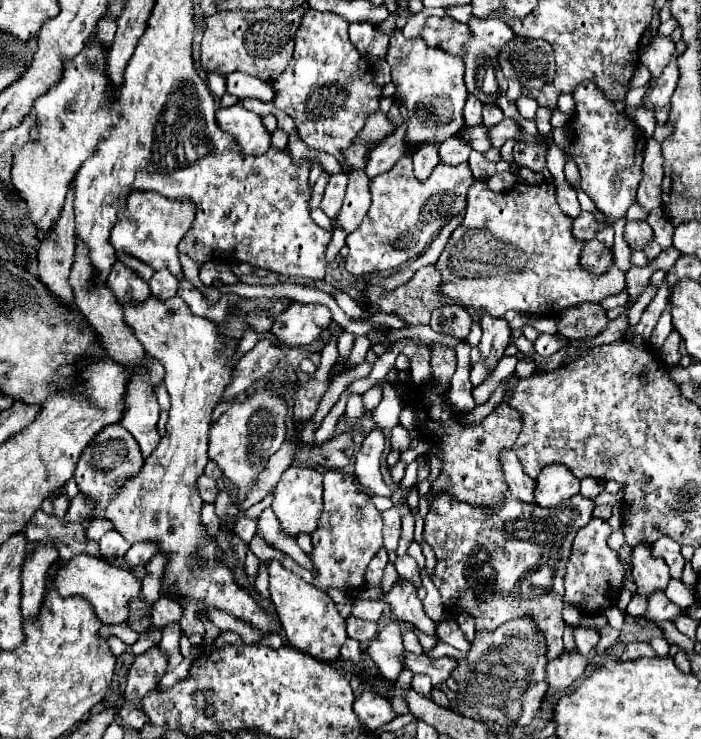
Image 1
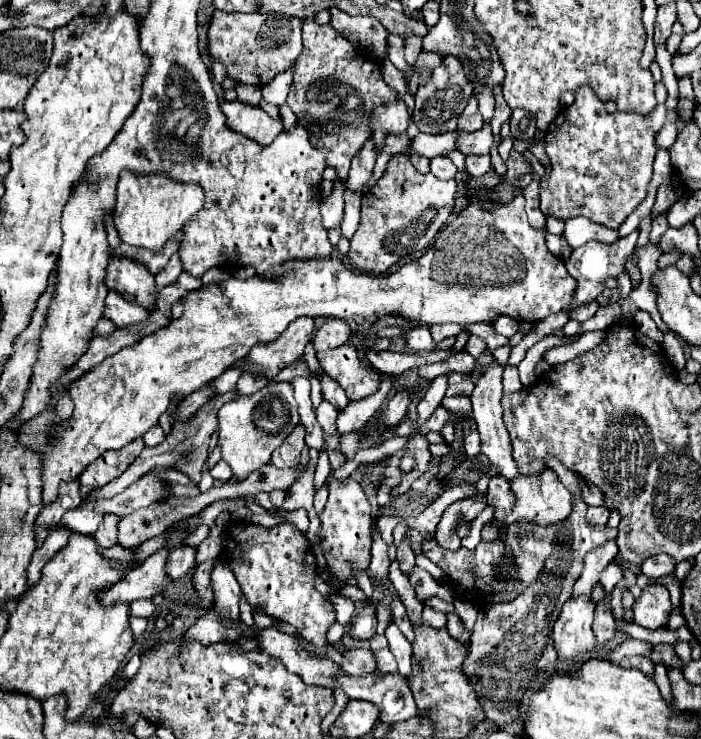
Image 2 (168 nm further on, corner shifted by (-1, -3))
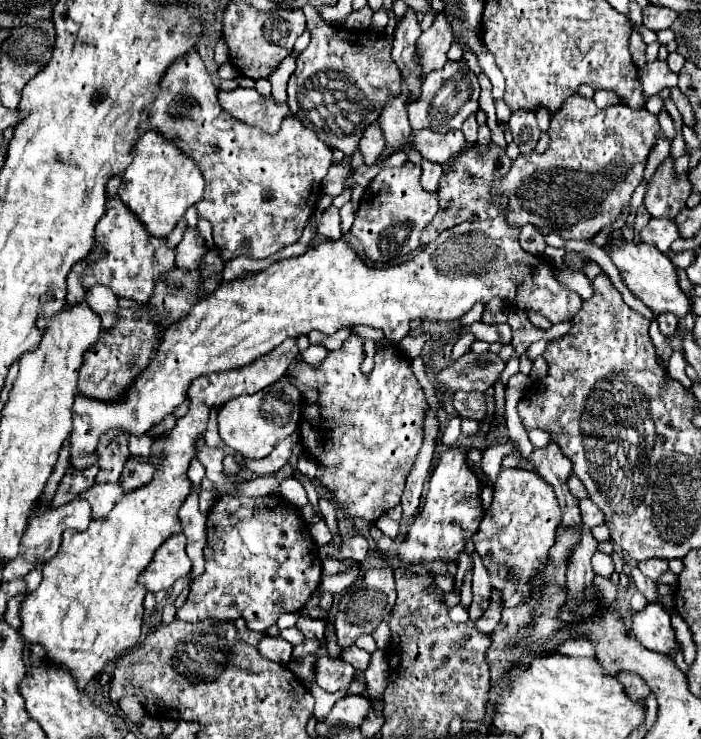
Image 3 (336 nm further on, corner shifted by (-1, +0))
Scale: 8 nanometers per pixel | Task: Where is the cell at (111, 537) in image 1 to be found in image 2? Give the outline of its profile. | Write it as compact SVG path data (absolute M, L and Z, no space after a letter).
M104 516L102 524L98 526L94 538L96 542L102 546L102 548L110 548L114 546L118 540L116 540L116 534L118 534L118 522L120 518L118 516Z

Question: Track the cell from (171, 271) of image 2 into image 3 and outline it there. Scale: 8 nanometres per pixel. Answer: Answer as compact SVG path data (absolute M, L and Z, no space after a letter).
M188 227L180 245L176 247L176 267L182 271L194 271L200 263L200 257L204 255L204 251L206 251L204 239L200 235L196 239L196 231L192 231Z

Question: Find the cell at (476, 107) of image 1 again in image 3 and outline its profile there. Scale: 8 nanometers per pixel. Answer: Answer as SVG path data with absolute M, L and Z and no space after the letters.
M470 115L466 121L464 121L464 127L462 127L462 133L466 137L466 141L472 145L476 143L476 131L478 131L478 121L476 121L476 115Z

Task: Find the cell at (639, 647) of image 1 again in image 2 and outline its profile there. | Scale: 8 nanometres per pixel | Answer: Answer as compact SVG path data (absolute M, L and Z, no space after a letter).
M630 656L630 658L624 658L620 662L620 666L624 666L624 668L638 668L646 676L654 676L654 664L646 656Z

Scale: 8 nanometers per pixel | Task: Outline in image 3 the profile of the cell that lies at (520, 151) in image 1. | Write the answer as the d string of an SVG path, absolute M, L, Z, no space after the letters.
M494 143L482 147L482 149L470 149L472 157L466 163L466 153L460 153L446 169L440 187L438 187L438 195L440 195L440 209L434 215L434 221L430 221L430 225L424 229L422 233L422 245L432 243L444 229L450 229L458 223L464 221L480 221L480 219L494 219L498 215L502 215L506 211L506 197L498 195L492 191L494 181L502 178L507 174L512 165L512 161L506 155L505 151L496 147Z

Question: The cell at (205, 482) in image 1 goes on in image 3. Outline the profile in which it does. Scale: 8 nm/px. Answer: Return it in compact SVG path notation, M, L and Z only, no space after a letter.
M130 457L130 461L126 463L126 469L122 471L122 477L120 477L120 483L124 487L126 493L146 485L156 473L156 467L152 463L146 463L144 459L140 457Z

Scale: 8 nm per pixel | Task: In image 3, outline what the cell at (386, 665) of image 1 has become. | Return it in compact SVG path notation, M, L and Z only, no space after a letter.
M326 653L320 655L316 663L316 683L324 691L344 691L350 687L354 675L354 667L340 657L330 657Z

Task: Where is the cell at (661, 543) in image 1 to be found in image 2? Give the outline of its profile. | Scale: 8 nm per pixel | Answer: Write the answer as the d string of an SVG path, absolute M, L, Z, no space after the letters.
M652 556L650 560L644 560L640 568L648 578L662 578L674 572L674 560L670 560L670 556Z

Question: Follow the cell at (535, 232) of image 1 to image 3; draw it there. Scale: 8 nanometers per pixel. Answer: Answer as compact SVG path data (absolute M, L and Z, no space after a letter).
M504 215L492 221L488 219L468 223L466 227L468 229L448 229L446 233L440 233L438 239L426 245L416 257L388 269L368 267L356 257L346 239L338 239L318 243L304 255L280 259L260 273L234 281L222 281L218 289L200 299L184 319L168 325L162 331L158 349L150 357L148 367L134 379L134 385L122 397L114 401L98 401L80 393L76 395L72 407L74 429L70 435L70 467L86 469L86 465L94 465L98 461L98 441L106 431L118 431L136 437L148 433L182 401L186 401L186 393L194 379L214 371L250 365L258 357L278 347L284 339L308 335L312 329L332 335L340 327L370 325L374 329L382 329L386 339L398 343L406 337L408 323L412 319L454 321L468 313L478 301L486 305L492 299L500 299L522 311L540 313L552 323L568 321L572 311L582 307L582 299L576 295L576 301L572 301L572 291L556 279L552 265L542 255L532 255L520 247L520 227L514 229L514 225L510 225Z

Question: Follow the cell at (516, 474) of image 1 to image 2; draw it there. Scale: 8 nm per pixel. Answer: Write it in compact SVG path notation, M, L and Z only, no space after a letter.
M492 362L488 366L488 370L484 374L478 376L476 380L476 388L472 392L472 408L474 408L474 420L476 420L476 428L482 440L482 454L500 468L502 476L506 480L512 480L518 474L518 466L514 464L512 452L510 452L510 438L506 436L506 428L502 422L502 406L500 406L500 398L502 398L502 372L504 366L498 362Z

